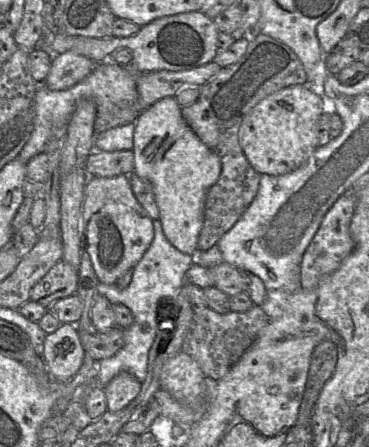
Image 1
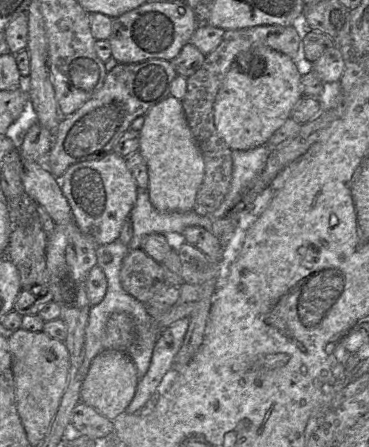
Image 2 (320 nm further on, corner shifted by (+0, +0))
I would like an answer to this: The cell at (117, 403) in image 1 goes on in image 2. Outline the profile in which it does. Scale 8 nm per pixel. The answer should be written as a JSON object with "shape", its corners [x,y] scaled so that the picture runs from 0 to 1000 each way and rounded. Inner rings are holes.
{"shape":[[[295,781],[274,785],[247,810],[225,850],[220,899],[255,913],[268,926],[312,940],[355,902],[374,861],[371,826],[344,787]]]}

